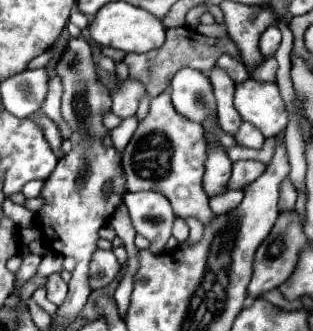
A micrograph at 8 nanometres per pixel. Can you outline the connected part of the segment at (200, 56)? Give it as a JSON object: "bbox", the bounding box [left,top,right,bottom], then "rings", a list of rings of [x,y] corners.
{"bbox":[124,26,244,96],"rings":[[[180,26],[180,28],[170,28],[166,30],[166,42],[156,48],[156,50],[150,50],[146,54],[126,54],[124,62],[128,64],[128,70],[130,70],[130,76],[140,80],[146,88],[146,92],[150,96],[158,96],[162,94],[170,82],[172,82],[172,76],[180,70],[180,68],[196,68],[200,72],[208,72],[212,70],[214,62],[222,56],[222,54],[228,54],[232,58],[236,58],[238,62],[244,62],[242,56],[240,56],[240,50],[238,46],[232,42],[232,38],[212,38],[212,36],[202,36],[198,34],[194,28],[188,28],[188,26]]]}

